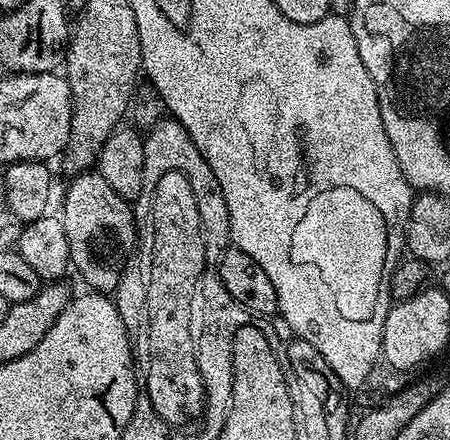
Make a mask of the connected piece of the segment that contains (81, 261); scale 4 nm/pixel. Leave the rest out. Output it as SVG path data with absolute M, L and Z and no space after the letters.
M80 172L64 194L62 221L70 244L70 266L80 273L85 287L96 292L112 292L124 274L124 265L136 246L136 218L129 199L118 196L98 172Z

